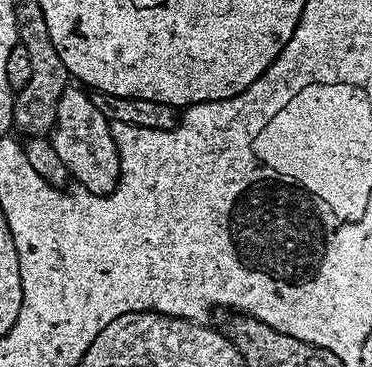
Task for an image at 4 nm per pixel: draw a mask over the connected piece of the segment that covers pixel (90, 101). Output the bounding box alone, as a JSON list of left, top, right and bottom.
[48,87,120,195]

